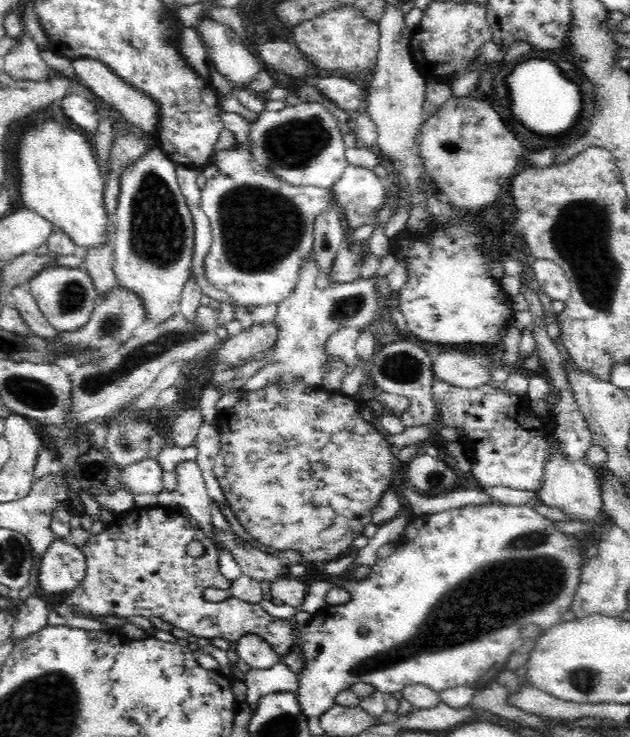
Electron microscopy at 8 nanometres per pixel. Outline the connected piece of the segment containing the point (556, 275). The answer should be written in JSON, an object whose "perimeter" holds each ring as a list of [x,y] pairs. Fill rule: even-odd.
{"perimeter":[[[536,259],[531,265],[538,284],[551,300],[566,302],[571,296],[571,284],[564,269],[548,259]]]}

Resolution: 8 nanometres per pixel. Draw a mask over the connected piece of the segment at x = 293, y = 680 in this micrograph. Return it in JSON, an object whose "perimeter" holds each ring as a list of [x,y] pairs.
{"perimeter":[[[281,661],[270,669],[251,669],[246,674],[232,673],[231,680],[242,680],[247,686],[247,703],[256,711],[258,701],[262,696],[276,692],[292,691],[296,694],[299,687],[298,675],[292,672],[288,665]]]}

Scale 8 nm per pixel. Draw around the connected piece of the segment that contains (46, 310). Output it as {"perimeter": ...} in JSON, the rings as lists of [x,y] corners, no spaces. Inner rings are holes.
{"perimeter":[[[52,264],[37,272],[27,285],[36,299],[38,308],[58,332],[74,332],[84,327],[99,300],[96,285],[92,282],[90,273],[83,267],[72,268]]]}

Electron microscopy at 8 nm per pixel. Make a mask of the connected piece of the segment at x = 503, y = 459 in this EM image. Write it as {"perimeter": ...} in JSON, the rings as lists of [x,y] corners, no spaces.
{"perimeter":[[[435,378],[432,396],[442,424],[455,425],[463,432],[460,442],[470,453],[472,476],[479,482],[480,488],[508,486],[516,490],[540,490],[543,468],[551,447],[548,434],[557,428],[553,410],[560,395],[556,389],[551,388],[548,393],[550,408],[546,415],[532,415],[526,397],[510,393],[505,386],[498,389],[489,383],[462,388]]]}

